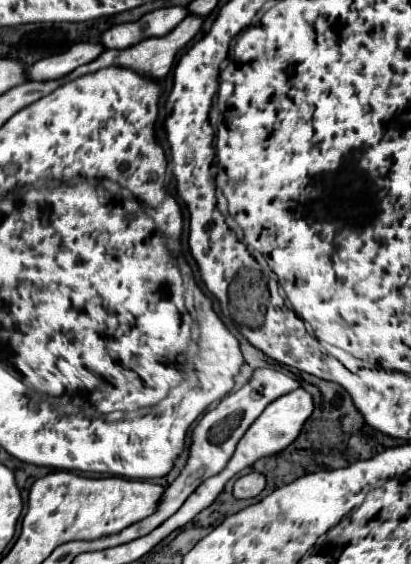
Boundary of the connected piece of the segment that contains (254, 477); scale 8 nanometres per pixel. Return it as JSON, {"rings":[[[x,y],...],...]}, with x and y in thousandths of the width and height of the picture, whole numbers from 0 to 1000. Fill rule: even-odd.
{"rings":[[[608,837],[603,844],[584,844],[569,858],[569,879],[574,883],[618,883],[628,879],[647,862],[647,844],[633,837]]]}

